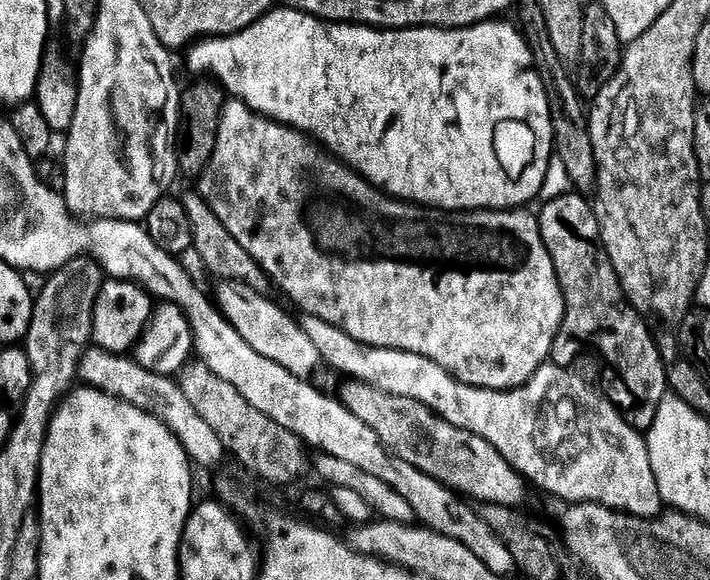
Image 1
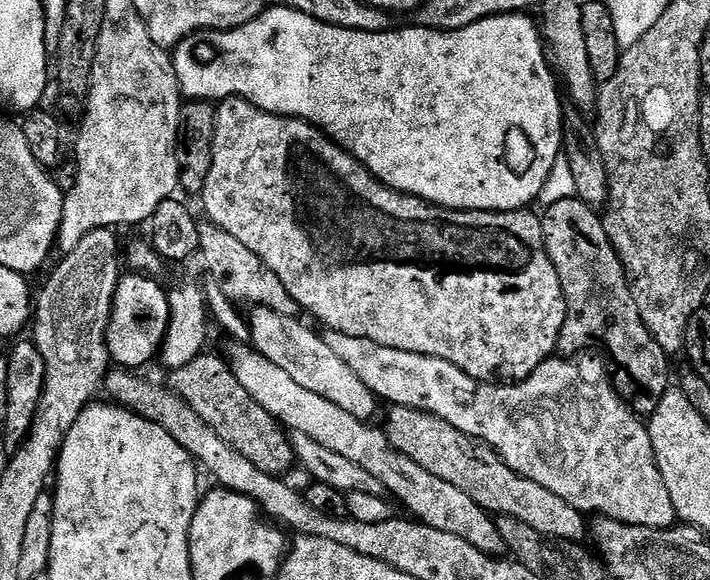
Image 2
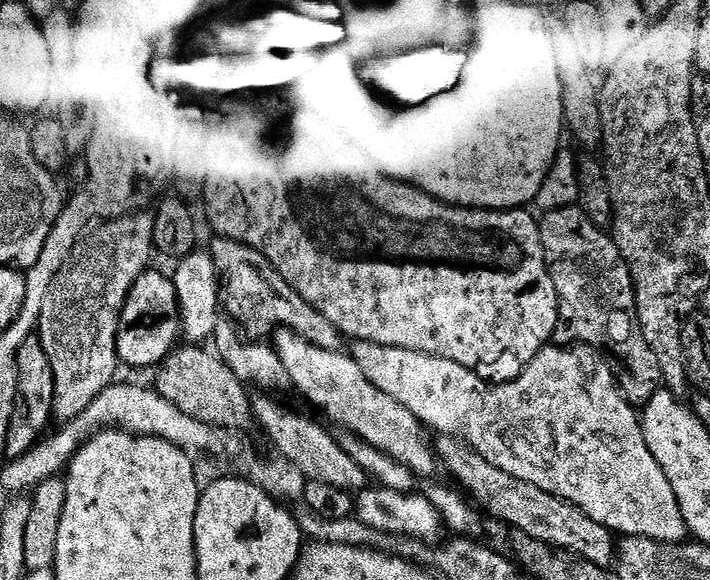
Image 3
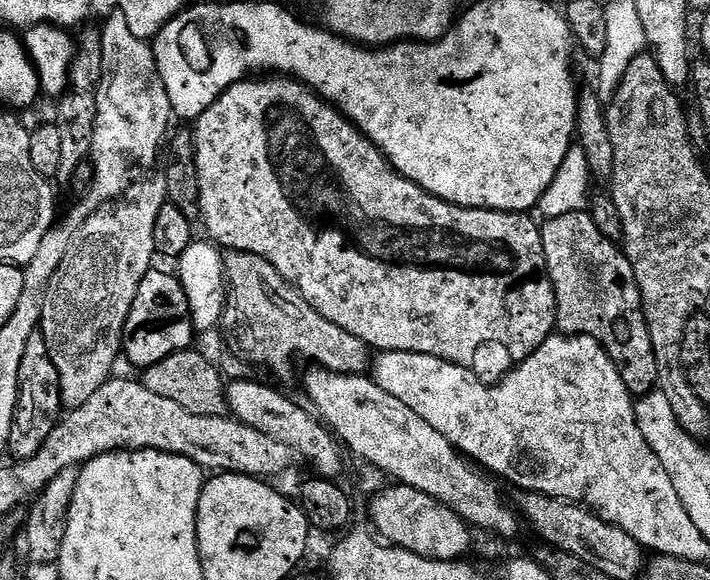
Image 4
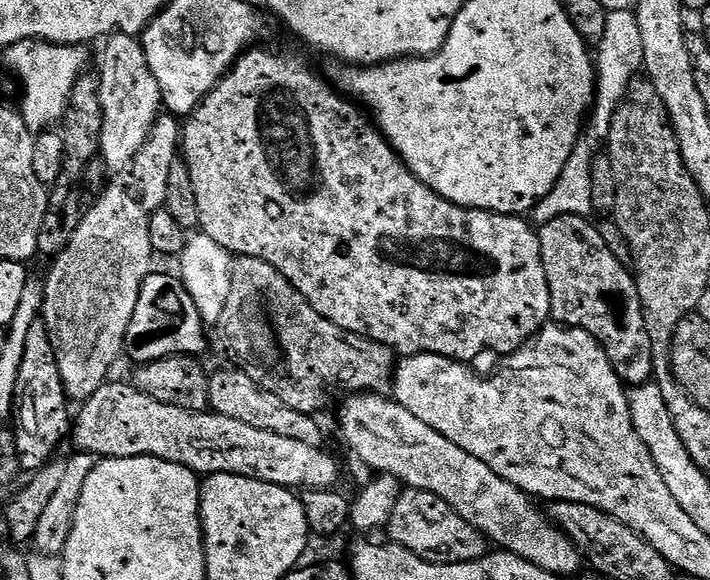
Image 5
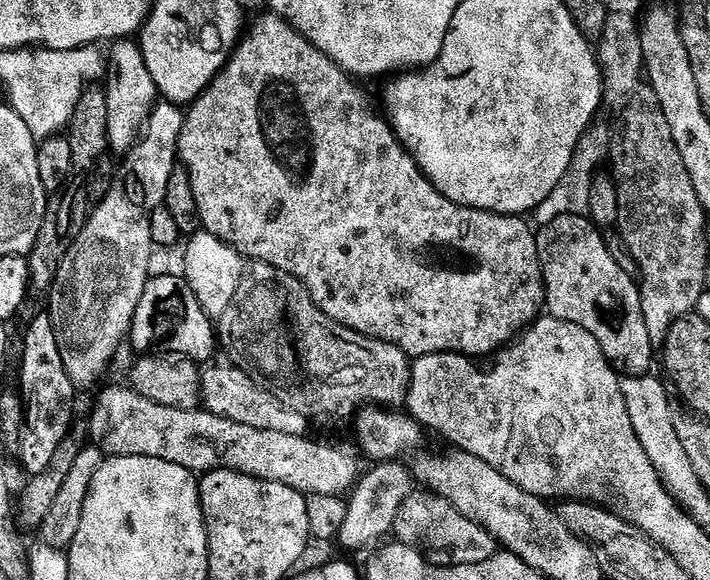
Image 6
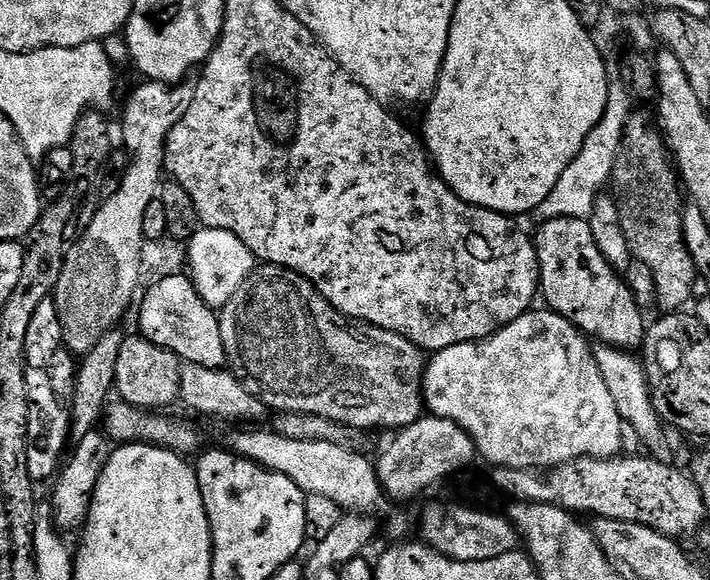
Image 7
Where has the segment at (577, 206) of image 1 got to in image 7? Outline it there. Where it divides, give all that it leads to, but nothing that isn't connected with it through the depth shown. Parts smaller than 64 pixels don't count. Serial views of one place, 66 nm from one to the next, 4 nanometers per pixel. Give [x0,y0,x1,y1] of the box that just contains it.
[534,219,646,350]

